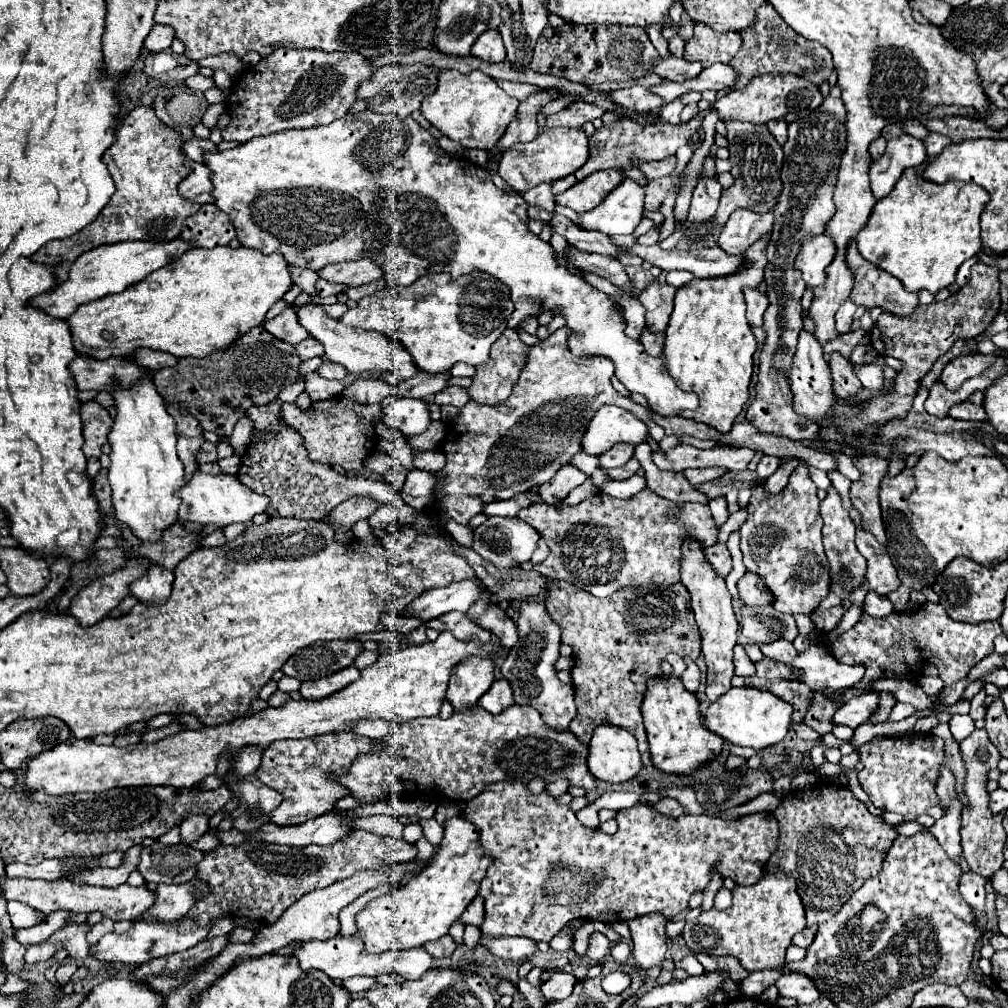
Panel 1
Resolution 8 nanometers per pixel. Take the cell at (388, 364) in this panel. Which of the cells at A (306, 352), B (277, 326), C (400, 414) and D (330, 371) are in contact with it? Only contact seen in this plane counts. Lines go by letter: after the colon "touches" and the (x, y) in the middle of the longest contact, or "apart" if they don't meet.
A: touches (320, 343)
B: touches (300, 322)
C: apart
D: touches (337, 363)

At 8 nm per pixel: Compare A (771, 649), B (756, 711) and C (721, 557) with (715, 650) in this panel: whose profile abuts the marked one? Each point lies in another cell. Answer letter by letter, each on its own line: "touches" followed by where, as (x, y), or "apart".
A: apart
B: touches (721, 694)
C: touches (710, 565)

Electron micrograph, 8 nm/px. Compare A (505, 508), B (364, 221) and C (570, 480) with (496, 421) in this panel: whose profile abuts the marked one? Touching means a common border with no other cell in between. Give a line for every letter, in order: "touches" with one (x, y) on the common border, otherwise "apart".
A: touches (499, 500)
B: touches (587, 355)
C: touches (552, 475)

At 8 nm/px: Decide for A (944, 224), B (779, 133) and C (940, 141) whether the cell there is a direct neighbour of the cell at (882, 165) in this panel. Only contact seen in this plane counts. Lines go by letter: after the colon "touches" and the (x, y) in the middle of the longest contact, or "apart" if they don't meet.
A: touches (899, 178)
B: apart
C: touches (925, 149)

